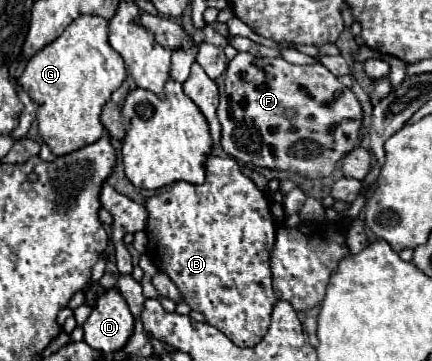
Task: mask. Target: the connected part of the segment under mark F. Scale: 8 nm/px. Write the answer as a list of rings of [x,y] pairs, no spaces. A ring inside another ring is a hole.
[[[238,53],[226,69],[224,91],[220,93],[218,121],[222,125],[222,149],[242,163],[268,169],[294,171],[310,179],[326,177],[336,163],[358,145],[362,127],[362,107],[356,95],[344,87],[324,65],[292,65],[282,57],[254,57]]]

